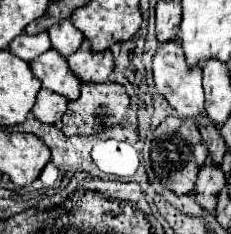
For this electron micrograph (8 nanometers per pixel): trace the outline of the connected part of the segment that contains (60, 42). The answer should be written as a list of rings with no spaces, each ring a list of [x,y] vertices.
[[[69,19],[55,23],[51,29],[47,29],[47,35],[51,39],[51,47],[63,57],[69,57],[71,53],[75,53],[83,43],[83,33],[79,33]]]

